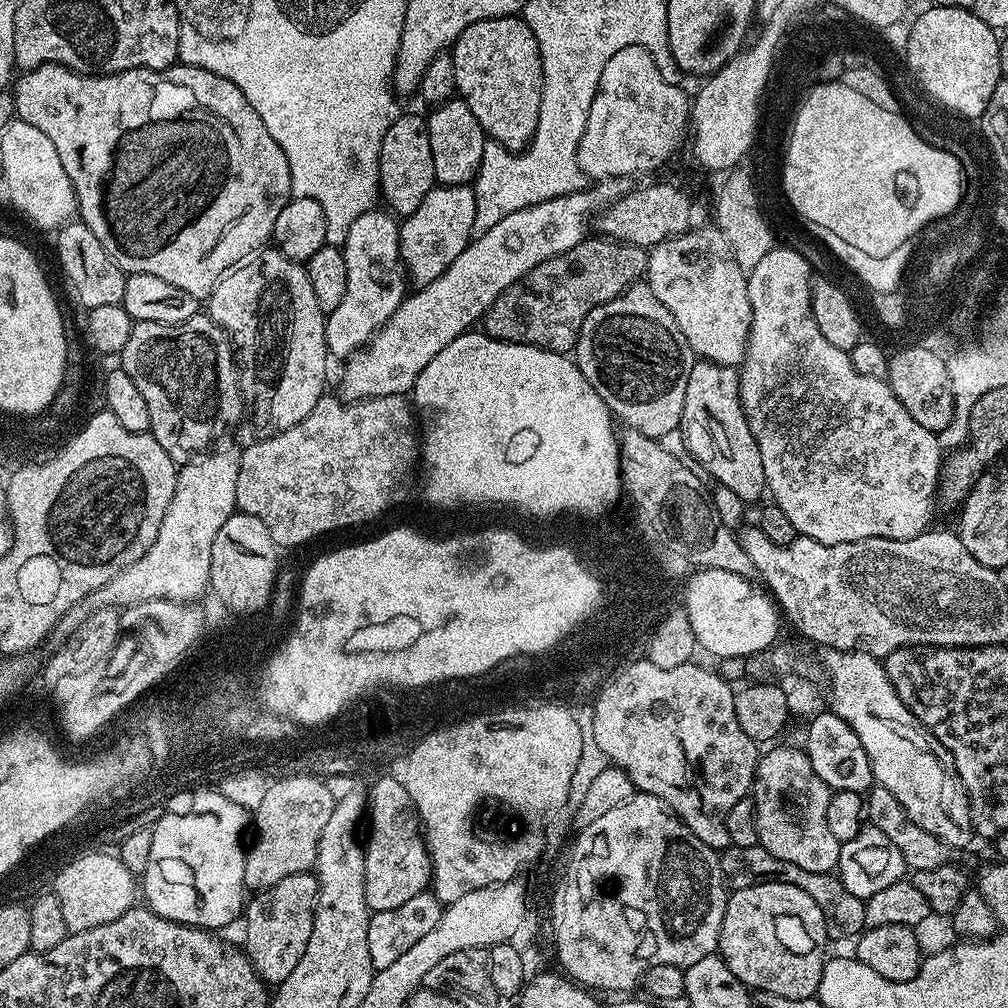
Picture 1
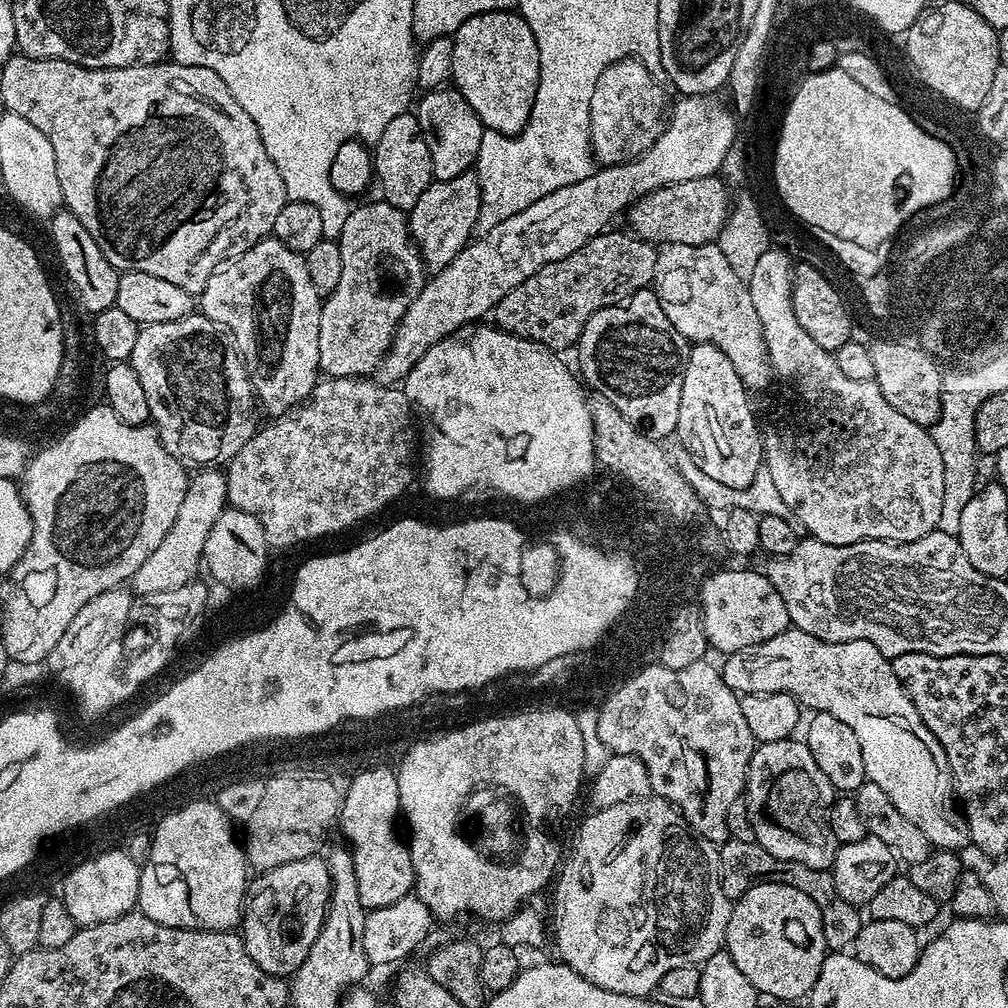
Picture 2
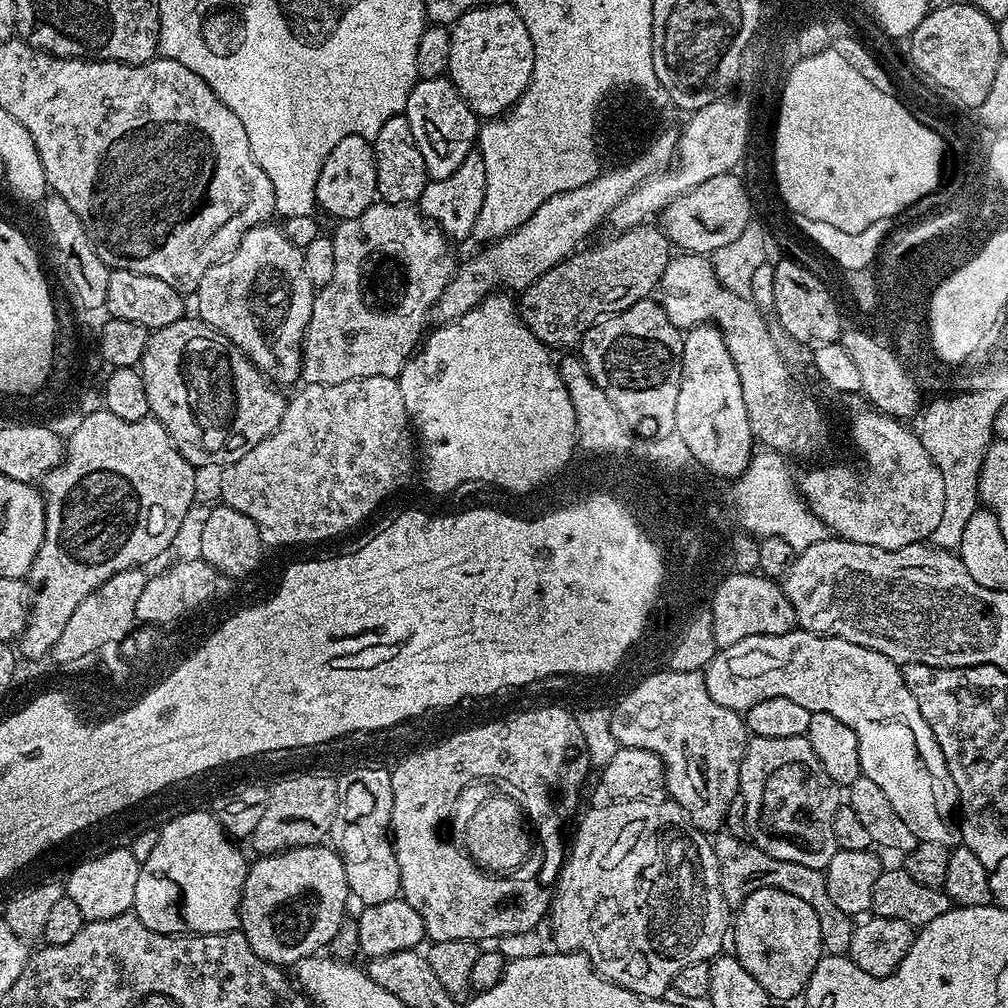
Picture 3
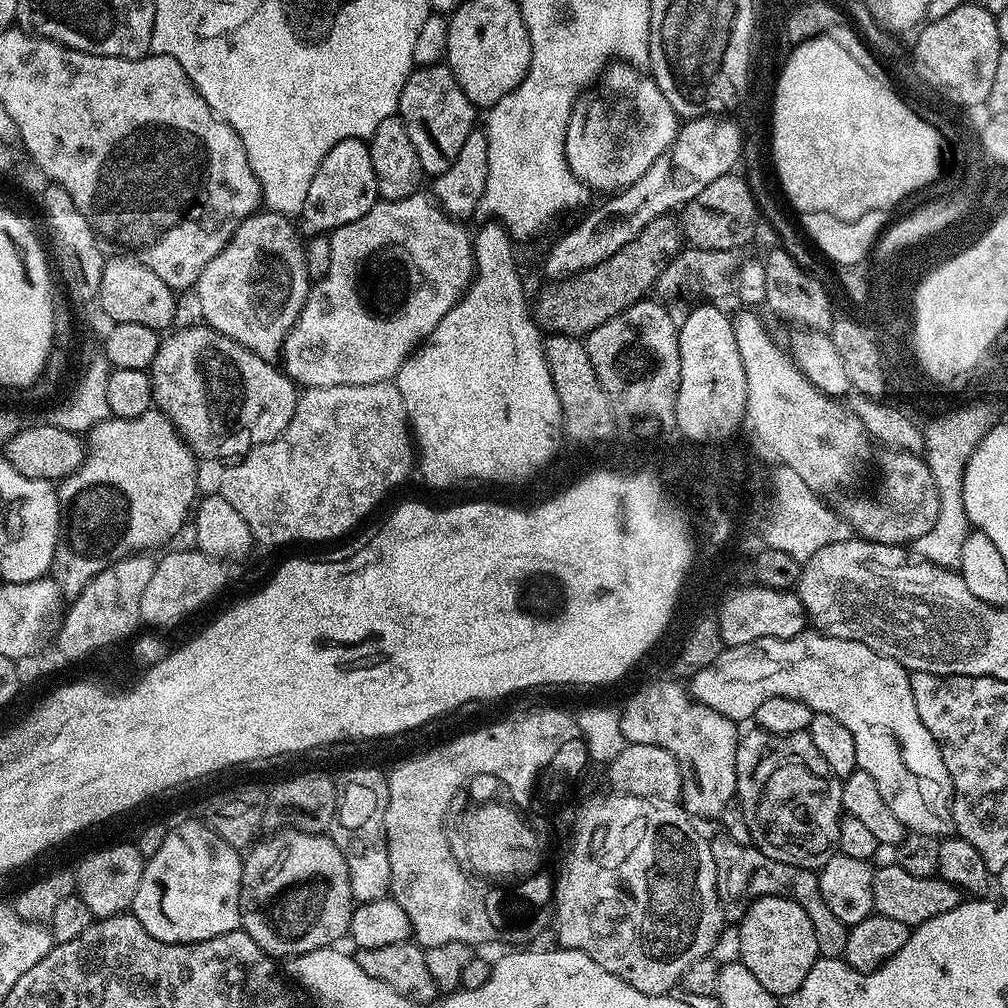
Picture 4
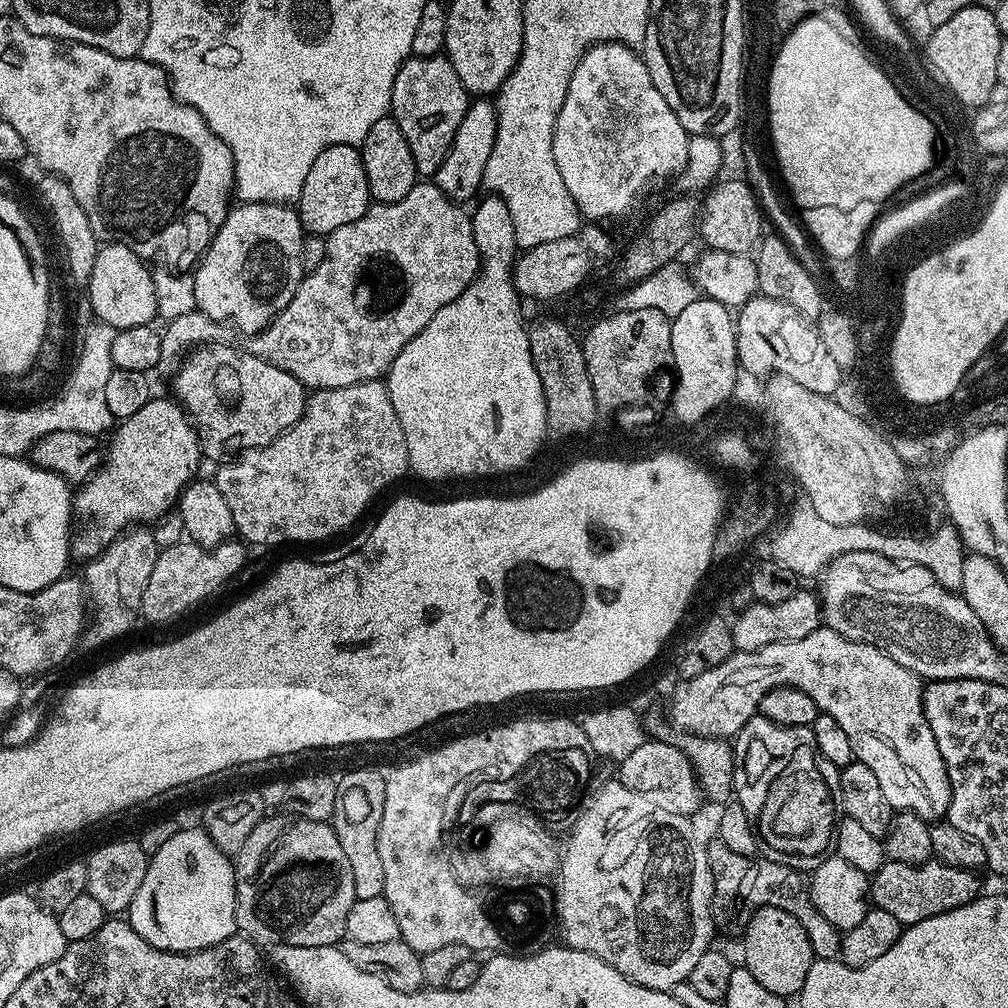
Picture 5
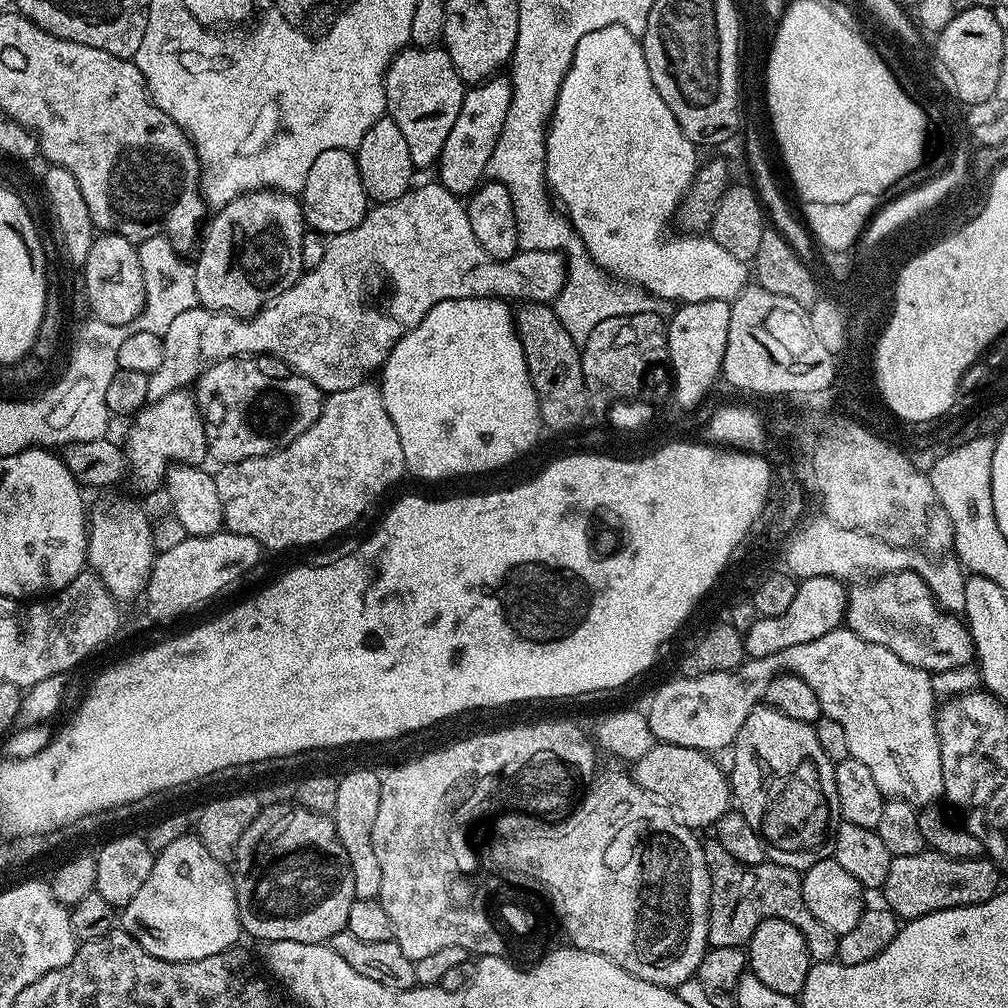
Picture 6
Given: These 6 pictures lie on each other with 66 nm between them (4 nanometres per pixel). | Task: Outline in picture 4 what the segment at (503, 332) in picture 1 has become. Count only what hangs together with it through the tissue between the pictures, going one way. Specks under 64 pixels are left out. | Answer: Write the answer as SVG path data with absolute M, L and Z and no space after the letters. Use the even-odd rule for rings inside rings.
M669 214L654 218L634 242L626 242L618 254L610 254L604 262L598 262L590 270L576 272L572 276L566 276L563 280L551 281L540 292L540 297L534 300L534 319L545 333L558 336L574 336L577 338L587 337L588 333L593 332L602 322L614 318L622 310L634 306L638 301L645 299L655 289L656 283L660 280L661 274L666 270L666 266L673 260L682 248L682 229L680 221L675 215Z

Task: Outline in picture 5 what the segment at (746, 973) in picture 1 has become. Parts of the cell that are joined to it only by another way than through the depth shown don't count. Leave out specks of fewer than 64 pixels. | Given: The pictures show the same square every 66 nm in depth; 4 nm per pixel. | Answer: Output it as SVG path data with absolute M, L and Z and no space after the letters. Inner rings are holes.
M760 908L745 926L742 939L744 939L743 967L748 968L750 974L754 974L754 978L758 978L758 982L762 982L762 986L766 986L766 990L785 998L795 997L802 990L802 986L806 982L806 974L810 974L810 966L814 957L810 938L806 934L806 930L802 930L802 922L798 922L798 918L794 918L794 914L786 914L786 910L777 908Z

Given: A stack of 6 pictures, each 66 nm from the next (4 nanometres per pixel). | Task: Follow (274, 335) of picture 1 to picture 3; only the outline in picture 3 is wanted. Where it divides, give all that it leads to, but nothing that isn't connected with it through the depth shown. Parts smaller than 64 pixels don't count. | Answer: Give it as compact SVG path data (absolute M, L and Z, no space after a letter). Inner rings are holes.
M275 223L259 224L244 235L242 242L220 264L210 266L202 274L202 282L194 293L199 319L206 321L211 328L219 330L232 344L237 344L248 361L267 380L277 385L292 384L301 379L300 362L304 331L310 322L314 289L310 278L306 278L303 251L286 238L283 227Z

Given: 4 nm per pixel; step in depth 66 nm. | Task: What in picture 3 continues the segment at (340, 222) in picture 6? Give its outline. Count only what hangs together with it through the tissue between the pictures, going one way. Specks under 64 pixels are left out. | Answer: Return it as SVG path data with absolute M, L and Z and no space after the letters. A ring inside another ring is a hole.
M347 136L326 154L322 170L318 174L316 203L325 208L337 221L358 218L362 210L377 203L376 187L378 170L376 169L376 149L367 136Z

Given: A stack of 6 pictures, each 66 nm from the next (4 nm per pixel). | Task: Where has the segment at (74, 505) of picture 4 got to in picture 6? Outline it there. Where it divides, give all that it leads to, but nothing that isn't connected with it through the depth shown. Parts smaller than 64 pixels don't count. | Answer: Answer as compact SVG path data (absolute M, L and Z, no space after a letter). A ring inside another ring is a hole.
M181 390L174 394L166 394L166 398L158 398L144 405L135 416L131 417L132 429L128 432L128 467L131 479L136 479L140 488L160 488L169 468L175 464L191 464L200 466L209 459L208 439L204 433L204 418L200 415L200 407L191 391Z

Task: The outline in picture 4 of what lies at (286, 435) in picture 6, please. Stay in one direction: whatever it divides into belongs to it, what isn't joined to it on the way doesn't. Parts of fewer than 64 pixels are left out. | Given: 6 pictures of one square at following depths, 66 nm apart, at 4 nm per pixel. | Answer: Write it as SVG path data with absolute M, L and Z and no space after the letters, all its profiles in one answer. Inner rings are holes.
M197 322L193 328L178 328L169 331L161 339L158 352L154 354L150 369L152 399L155 407L164 412L166 418L170 418L193 456L201 461L232 462L246 455L251 448L278 438L278 434L290 426L290 418L294 418L298 388L287 372L273 361L263 360L229 336L223 336L203 323Z

